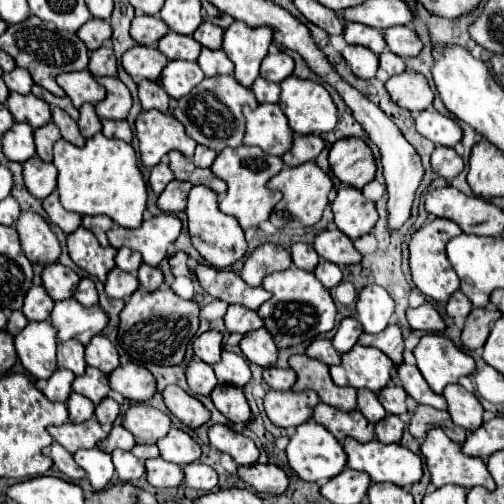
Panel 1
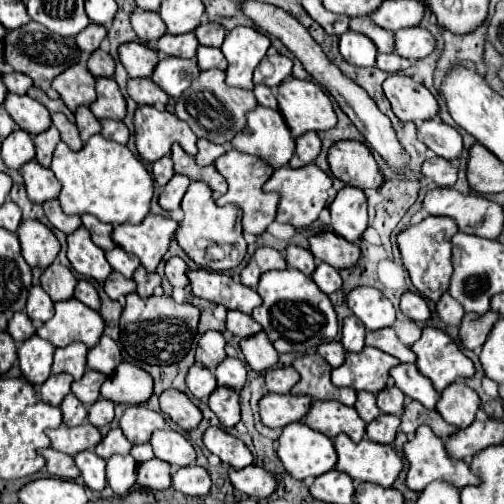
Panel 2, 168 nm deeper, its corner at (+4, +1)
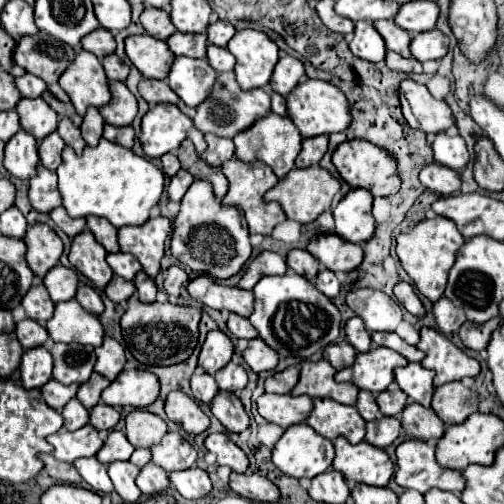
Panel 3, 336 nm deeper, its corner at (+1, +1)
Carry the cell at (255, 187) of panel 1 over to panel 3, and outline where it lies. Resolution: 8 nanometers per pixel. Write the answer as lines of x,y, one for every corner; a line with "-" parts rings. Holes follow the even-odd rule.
236,158
228,160
222,166
222,172
228,176
228,182
230,182
230,190
224,196
222,204
236,206
236,208
242,208
244,210
244,216
246,216
246,222
248,222
248,228
250,228
250,234
270,236
272,230
274,230
274,226
286,220
286,214
282,212
282,208
276,202
270,202
270,204
264,202
264,194
278,184
276,174
268,166
264,166
262,162
248,164
248,162
242,162
242,160
236,160

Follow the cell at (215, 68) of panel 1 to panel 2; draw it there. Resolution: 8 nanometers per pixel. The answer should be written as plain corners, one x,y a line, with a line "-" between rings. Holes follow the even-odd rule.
199,46
199,48
197,48
197,62
199,62
199,68
201,68
201,70
211,70
211,68
225,70
225,68
227,68
227,60
225,60
221,48

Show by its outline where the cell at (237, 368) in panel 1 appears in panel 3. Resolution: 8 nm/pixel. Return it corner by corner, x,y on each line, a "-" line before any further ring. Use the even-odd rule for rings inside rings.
234,362
226,364
214,378
216,378
220,390
226,390
226,392
240,392
248,384
246,370

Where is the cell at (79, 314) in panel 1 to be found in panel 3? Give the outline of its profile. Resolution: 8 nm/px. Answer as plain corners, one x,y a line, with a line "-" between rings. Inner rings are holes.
76,300
56,304
54,316
46,324
46,330
54,342
80,342
100,346
104,338
100,320
94,314
82,310

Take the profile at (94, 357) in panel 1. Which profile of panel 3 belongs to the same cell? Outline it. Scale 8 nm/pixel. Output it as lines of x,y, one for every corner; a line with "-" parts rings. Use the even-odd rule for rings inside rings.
104,336
102,346
96,348
96,356
98,356
98,362
94,370
108,380
116,380
116,376
122,372
124,362
126,362
124,348
114,338

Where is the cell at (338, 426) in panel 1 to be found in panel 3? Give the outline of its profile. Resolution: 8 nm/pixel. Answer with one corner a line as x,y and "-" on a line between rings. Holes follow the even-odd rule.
330,398
314,400
314,410
306,422
320,436
328,440
344,436
350,444
362,442
366,432
366,420
358,414
356,406
344,406

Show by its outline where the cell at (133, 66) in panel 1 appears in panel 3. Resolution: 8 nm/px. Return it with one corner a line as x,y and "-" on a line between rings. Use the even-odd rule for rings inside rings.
148,34
128,36
126,54
130,62
142,72
144,78
160,78
160,80
166,80
170,66
176,58
164,40
152,38

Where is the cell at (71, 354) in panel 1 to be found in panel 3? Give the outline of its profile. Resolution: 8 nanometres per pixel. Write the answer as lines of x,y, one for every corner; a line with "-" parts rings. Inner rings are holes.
54,344
50,354
54,358
52,378
62,384
84,384
96,364
94,346
90,344

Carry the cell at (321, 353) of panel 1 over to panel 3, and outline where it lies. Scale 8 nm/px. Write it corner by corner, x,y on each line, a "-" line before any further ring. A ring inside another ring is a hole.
338,342
338,344
330,344
324,348
324,358
336,368
336,370
342,370
342,368
348,368
354,364
354,358
356,358
356,350
348,344
348,342

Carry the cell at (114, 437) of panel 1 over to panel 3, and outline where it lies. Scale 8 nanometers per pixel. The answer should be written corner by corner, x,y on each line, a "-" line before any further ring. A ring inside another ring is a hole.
112,430
102,446
102,450
96,454
96,458
104,464
110,464
110,462
116,462
116,460
128,460
134,452
134,446
126,440
124,432
116,432

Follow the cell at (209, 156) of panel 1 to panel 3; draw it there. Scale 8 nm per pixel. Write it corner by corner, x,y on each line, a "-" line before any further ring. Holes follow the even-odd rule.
206,134
206,142
208,142
208,148
206,152
200,154
206,164
222,166
226,160
234,156
234,142
230,138
218,138
218,136

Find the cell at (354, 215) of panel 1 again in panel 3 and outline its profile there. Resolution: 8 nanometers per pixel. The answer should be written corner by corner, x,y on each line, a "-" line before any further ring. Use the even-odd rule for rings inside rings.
350,190
334,208
334,220
340,238
354,244
370,240
376,228
372,216
372,194
368,190

